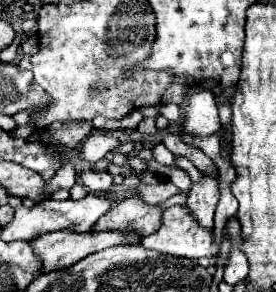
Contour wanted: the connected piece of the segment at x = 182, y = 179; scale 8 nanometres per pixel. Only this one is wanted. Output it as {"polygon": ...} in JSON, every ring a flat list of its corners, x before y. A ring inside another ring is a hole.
{"polygon":[[155,160,148,161,146,163,150,167,151,171,168,176,168,179,171,180,171,182,175,184,178,189,180,189,181,194,185,196,188,195,192,182,185,171,182,171,182,169,176,166,162,165]]}

